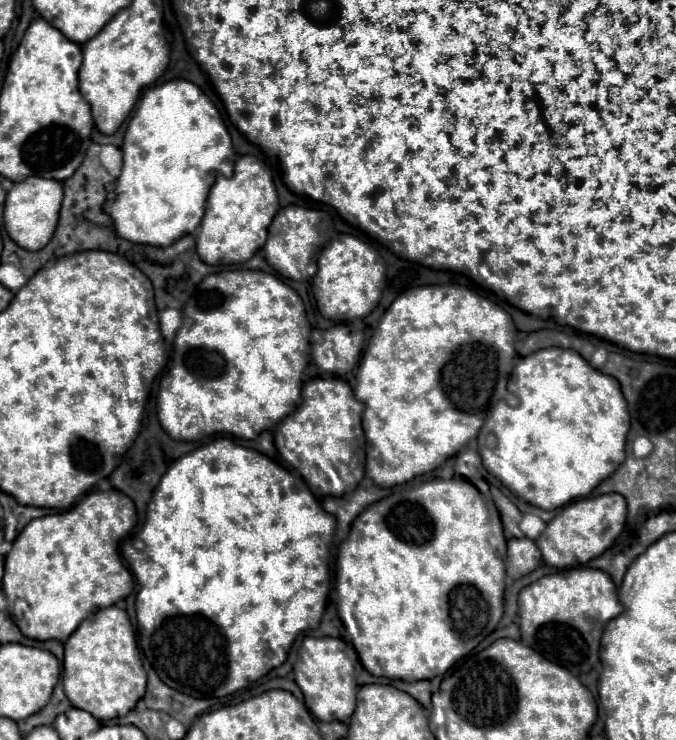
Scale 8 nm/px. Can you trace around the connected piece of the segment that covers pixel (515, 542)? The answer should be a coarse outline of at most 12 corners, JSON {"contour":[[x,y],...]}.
{"contour":[[531,538],[507,544],[507,576],[533,572],[541,552]]}

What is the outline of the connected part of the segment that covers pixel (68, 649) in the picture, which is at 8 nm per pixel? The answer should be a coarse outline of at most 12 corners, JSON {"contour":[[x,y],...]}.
{"contour":[[125,610],[65,642],[63,688],[97,720],[125,716],[145,670]]}

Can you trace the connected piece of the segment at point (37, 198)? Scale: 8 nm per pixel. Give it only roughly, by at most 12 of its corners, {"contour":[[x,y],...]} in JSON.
{"contour":[[29,176],[7,192],[5,230],[31,252],[57,228],[63,184]]}

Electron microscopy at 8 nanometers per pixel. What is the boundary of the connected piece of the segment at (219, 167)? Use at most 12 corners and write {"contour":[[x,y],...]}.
{"contour":[[187,80],[145,88],[103,204],[119,238],[197,230],[237,158]]}

